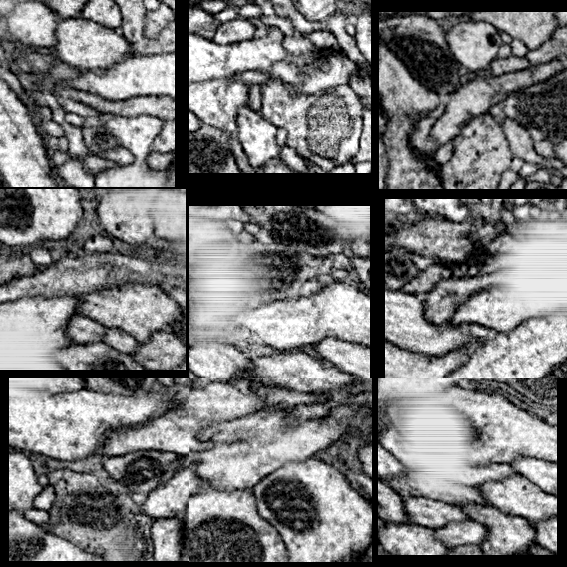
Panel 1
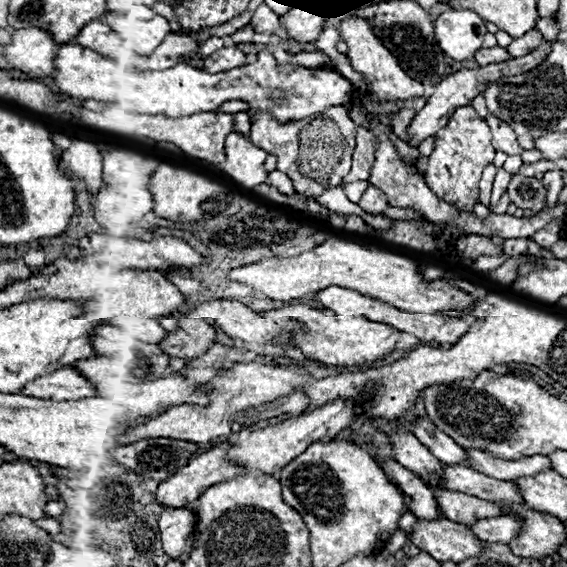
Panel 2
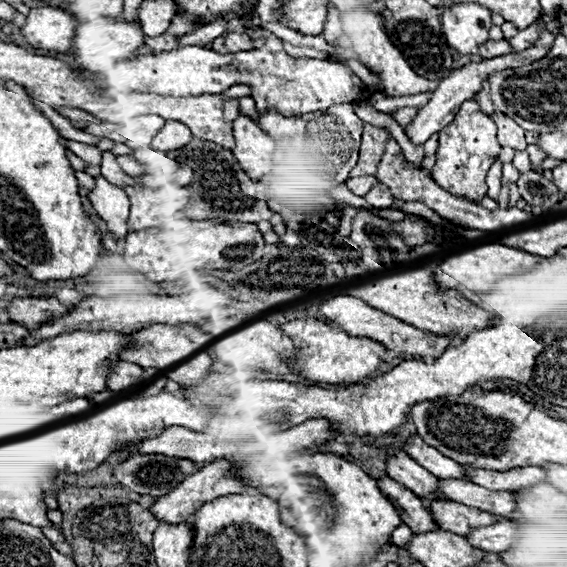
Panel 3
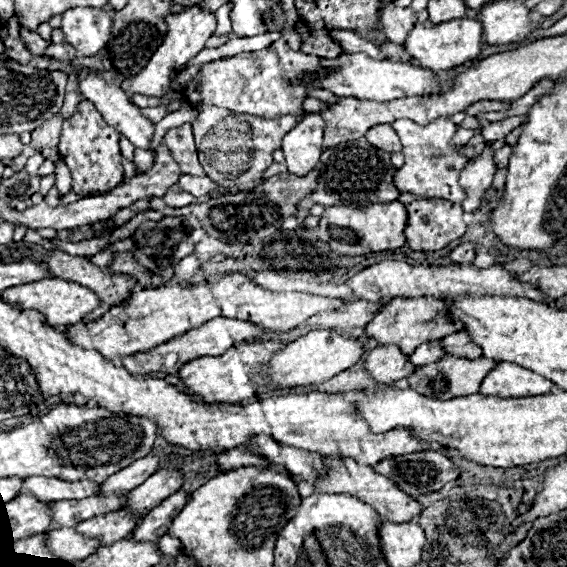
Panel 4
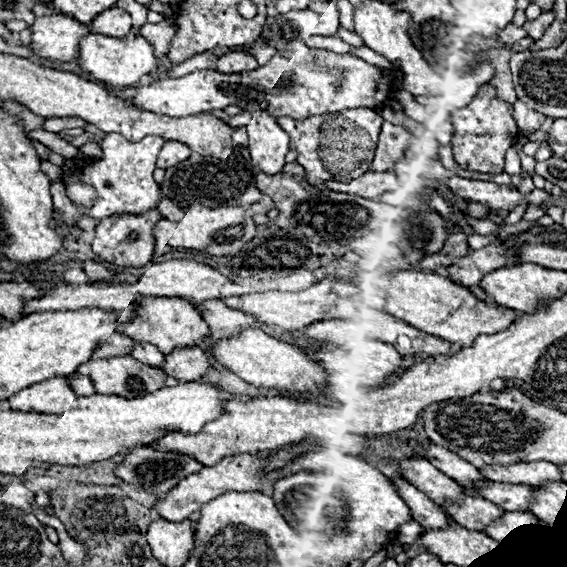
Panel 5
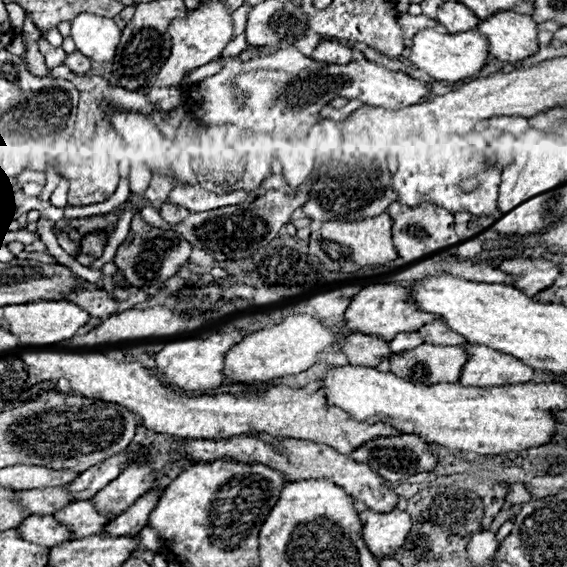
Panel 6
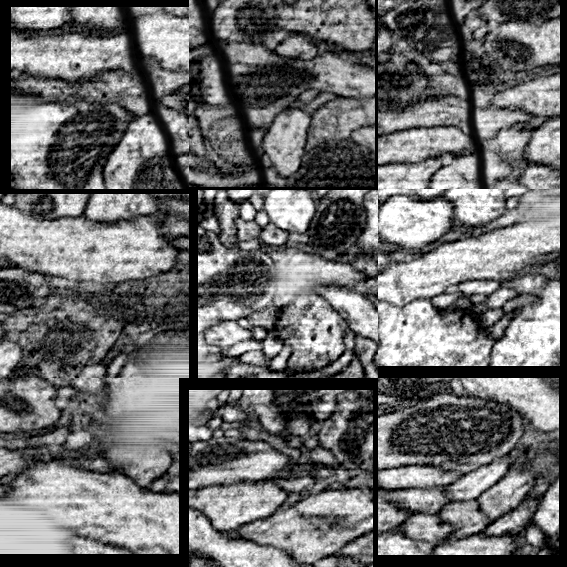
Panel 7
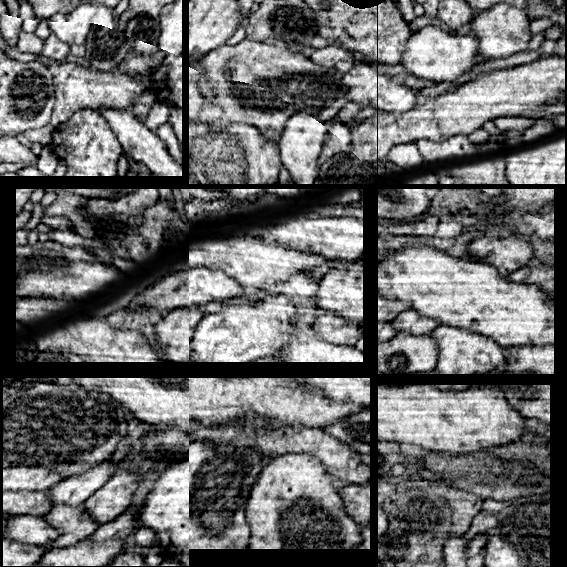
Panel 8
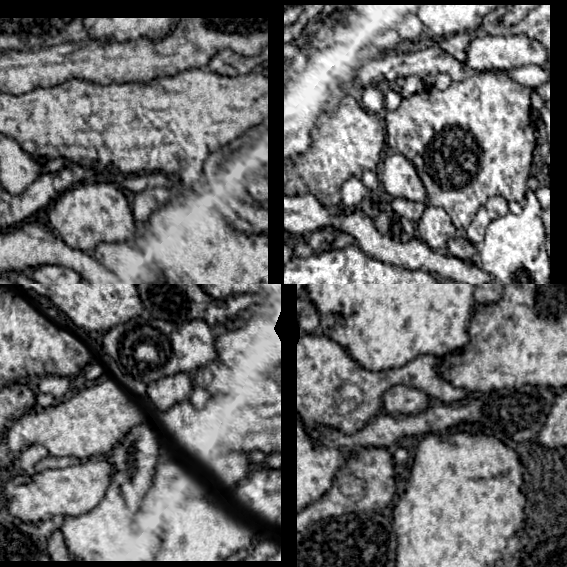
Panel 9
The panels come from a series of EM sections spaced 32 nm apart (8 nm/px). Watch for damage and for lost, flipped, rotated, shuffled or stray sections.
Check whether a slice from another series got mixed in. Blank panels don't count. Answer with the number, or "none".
9

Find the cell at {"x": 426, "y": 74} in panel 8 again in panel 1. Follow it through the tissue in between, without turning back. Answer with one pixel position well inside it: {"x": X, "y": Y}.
{"x": 81, "y": 43}

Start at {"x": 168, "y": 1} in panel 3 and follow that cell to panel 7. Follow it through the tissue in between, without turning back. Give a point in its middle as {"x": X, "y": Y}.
{"x": 382, "y": 193}

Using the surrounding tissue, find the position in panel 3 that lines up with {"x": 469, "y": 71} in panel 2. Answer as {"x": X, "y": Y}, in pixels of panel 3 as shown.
{"x": 474, "y": 65}

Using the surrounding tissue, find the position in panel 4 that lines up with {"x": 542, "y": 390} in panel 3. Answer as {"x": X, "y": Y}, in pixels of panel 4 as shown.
{"x": 30, "y": 403}

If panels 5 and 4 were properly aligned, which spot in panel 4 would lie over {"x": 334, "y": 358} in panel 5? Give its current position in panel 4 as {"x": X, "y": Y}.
{"x": 239, "y": 358}

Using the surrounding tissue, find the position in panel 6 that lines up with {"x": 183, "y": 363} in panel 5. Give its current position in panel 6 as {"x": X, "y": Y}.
{"x": 373, "y": 348}

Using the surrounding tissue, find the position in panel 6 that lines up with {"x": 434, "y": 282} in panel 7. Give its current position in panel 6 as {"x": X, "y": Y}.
{"x": 466, "y": 116}

